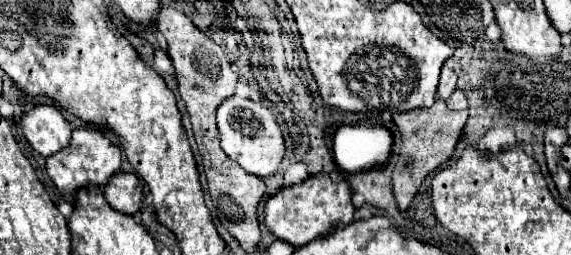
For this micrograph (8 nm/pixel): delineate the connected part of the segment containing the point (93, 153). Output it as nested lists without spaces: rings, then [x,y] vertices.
[[[77,128],[73,130],[69,148],[63,148],[61,152],[47,158],[47,174],[55,182],[61,196],[77,196],[77,192],[85,186],[99,186],[103,188],[115,172],[121,168],[121,150],[111,144],[101,132],[89,130],[89,128]]]

